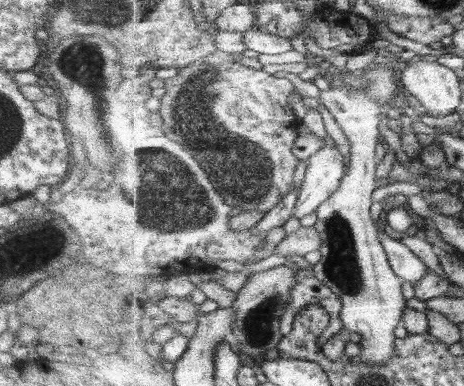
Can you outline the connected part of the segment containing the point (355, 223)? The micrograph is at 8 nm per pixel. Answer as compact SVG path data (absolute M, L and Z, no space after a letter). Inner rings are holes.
M382 61L370 65L363 72L368 81L367 92L362 92L359 88L353 88L350 84L343 83L336 89L330 88L328 91L320 91L320 101L325 108L338 121L344 134L349 137L352 144L352 153L350 156L349 169L342 178L340 187L334 192L330 199L326 200L318 209L319 220L315 228L322 236L321 259L313 266L314 273L320 281L333 289L342 300L341 320L343 327L349 332L356 332L361 335L360 355L356 359L364 363L383 364L387 362L395 352L395 341L398 339L394 335L394 329L400 325L403 319L403 313L406 307L406 297L402 295L402 278L393 270L387 252L382 247L378 227L370 215L372 207L372 193L376 189L377 165L380 159L377 157L377 145L380 137L380 119L382 113L386 115L387 111L394 107L392 99L400 95L403 84L400 78L400 69L402 66L392 61Z

